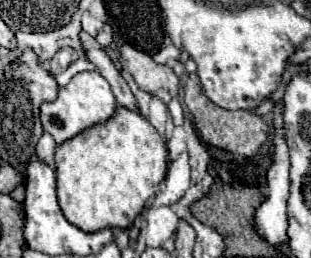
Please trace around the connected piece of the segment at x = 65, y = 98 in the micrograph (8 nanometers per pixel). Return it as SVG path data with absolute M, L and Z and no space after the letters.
M80 72L70 80L70 84L66 88L62 88L58 92L58 98L54 102L42 104L40 120L42 120L44 130L52 134L56 144L62 144L62 142L74 138L76 134L84 132L86 128L110 120L116 112L116 106L118 104L110 90L110 84L98 72Z

